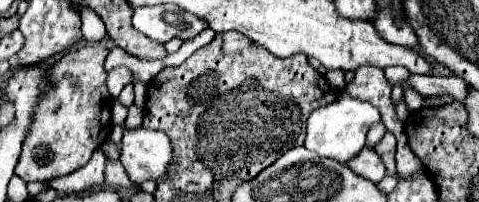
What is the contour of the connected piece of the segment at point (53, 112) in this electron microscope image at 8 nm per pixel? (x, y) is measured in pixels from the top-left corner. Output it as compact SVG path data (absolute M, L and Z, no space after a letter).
M96 43L68 51L50 67L44 95L36 103L28 137L16 165L16 175L26 183L58 179L80 169L110 137L112 97L106 89L106 55L108 49L102 43Z

